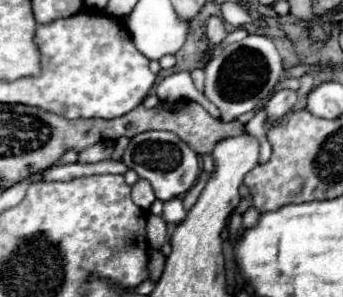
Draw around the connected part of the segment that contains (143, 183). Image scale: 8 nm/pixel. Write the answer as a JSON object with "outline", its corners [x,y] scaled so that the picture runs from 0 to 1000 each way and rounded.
{"outline":[[[402,603],[391,623],[385,623],[385,677],[431,710],[437,690],[449,684],[449,643],[443,643],[443,623],[426,609],[426,603]]]}

